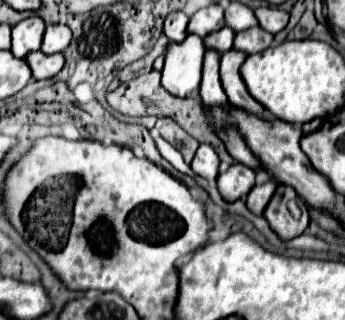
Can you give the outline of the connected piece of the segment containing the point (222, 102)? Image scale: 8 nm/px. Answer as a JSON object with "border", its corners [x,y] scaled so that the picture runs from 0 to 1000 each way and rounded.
{"border":[[[600,156],[594,163],[594,200],[588,200],[588,250],[583,250],[583,313],[600,338],[664,338],[664,313],[646,288],[641,250],[635,250],[635,169]]]}

